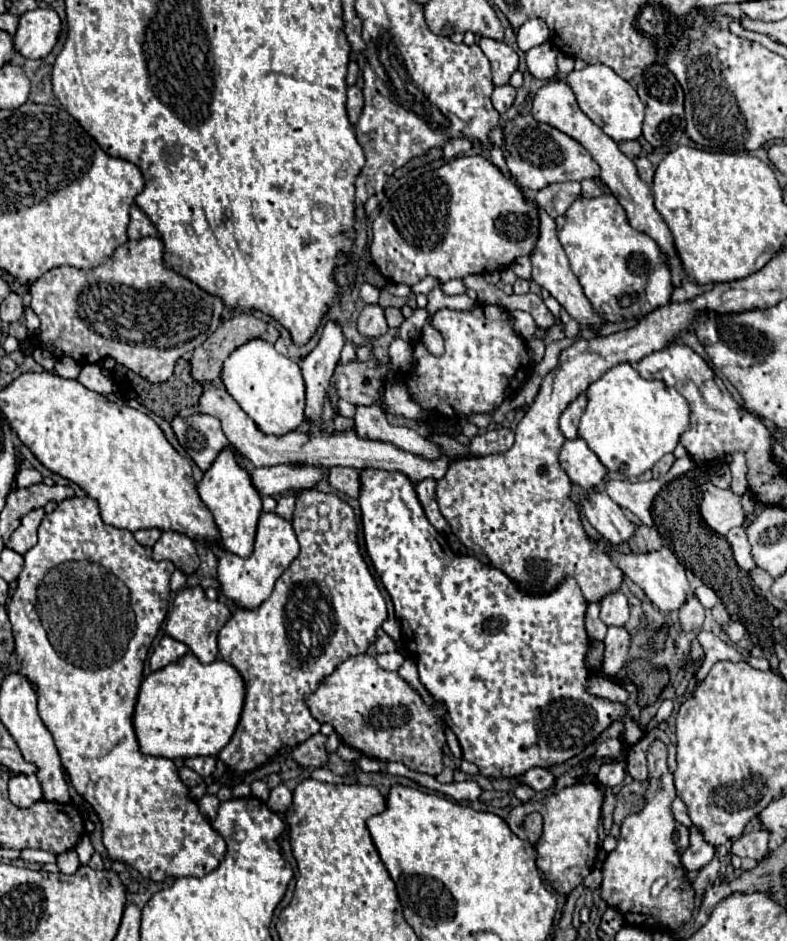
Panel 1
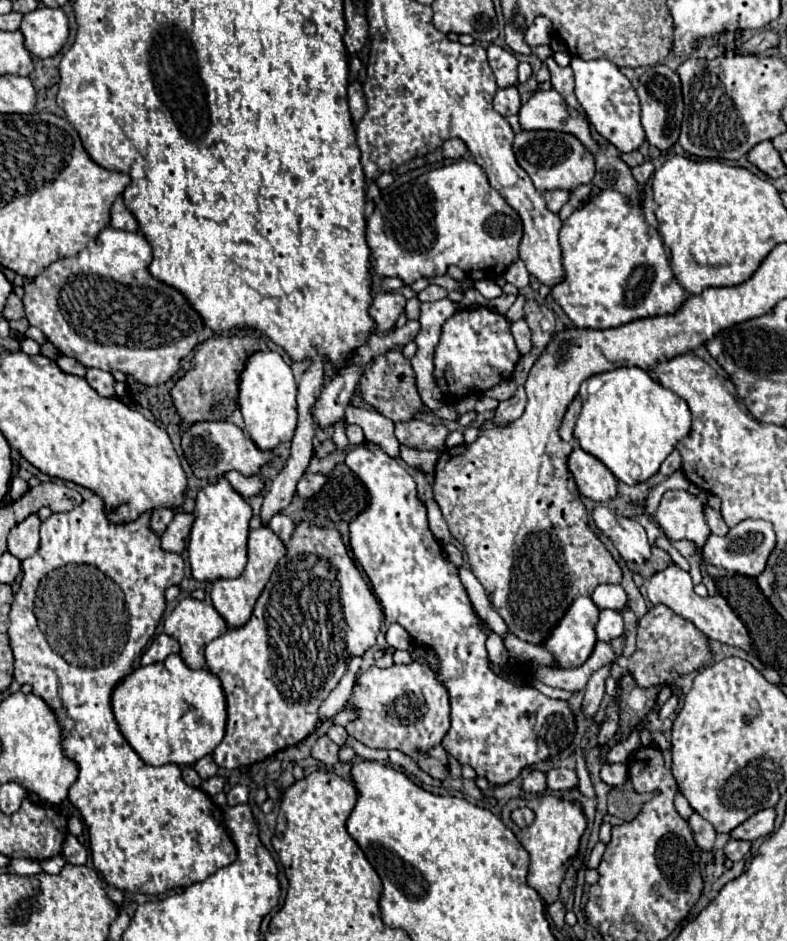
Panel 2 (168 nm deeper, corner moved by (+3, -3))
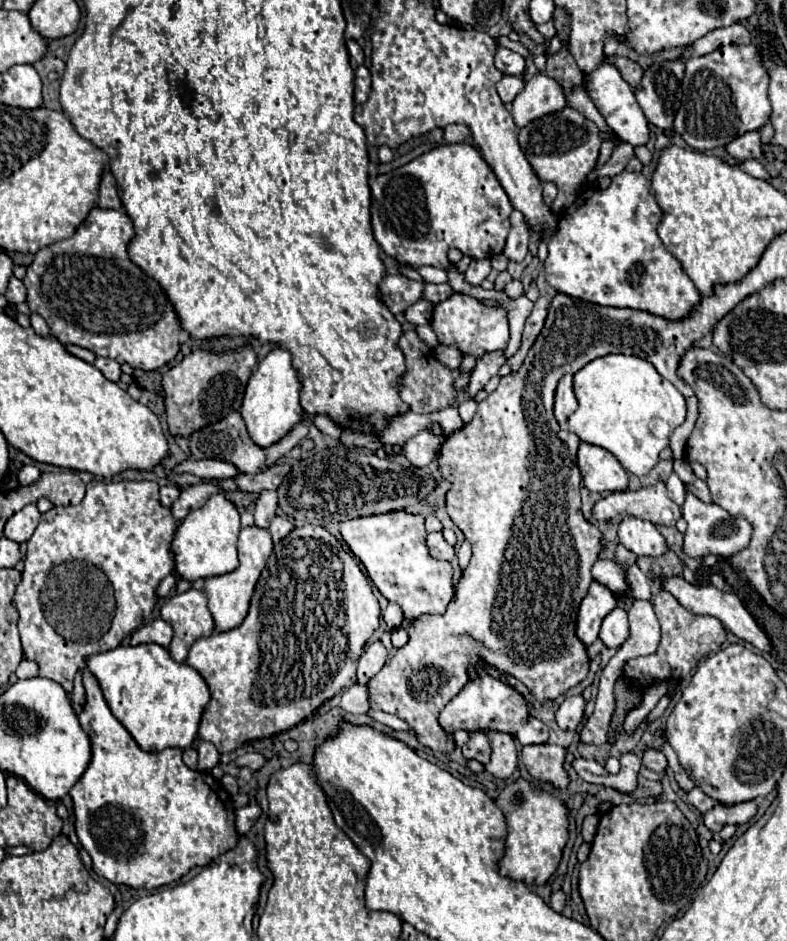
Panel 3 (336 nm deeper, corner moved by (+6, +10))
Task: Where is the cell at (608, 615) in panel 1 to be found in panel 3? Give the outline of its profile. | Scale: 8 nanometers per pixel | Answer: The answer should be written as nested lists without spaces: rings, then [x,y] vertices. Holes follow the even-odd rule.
[[[612,609],[600,627],[600,639],[606,647],[620,647],[628,637],[628,615],[624,609]]]

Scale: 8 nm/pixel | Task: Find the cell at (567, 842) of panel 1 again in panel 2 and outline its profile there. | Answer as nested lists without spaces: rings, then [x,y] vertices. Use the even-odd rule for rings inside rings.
[[[539,796],[539,798],[513,798],[509,804],[505,804],[501,816],[509,816],[515,806],[529,806],[535,812],[535,820],[527,828],[517,828],[507,818],[505,818],[505,822],[515,832],[515,836],[523,844],[523,848],[529,852],[531,862],[529,862],[527,884],[531,888],[535,888],[547,904],[551,904],[559,898],[559,886],[563,882],[563,876],[565,876],[567,868],[573,864],[573,858],[577,856],[579,840],[587,826],[585,814],[573,802],[555,798],[555,796]]]

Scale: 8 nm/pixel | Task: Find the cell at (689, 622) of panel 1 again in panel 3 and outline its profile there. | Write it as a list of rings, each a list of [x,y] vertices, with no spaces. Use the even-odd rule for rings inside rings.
[[[660,591],[654,597],[654,613],[662,627],[662,639],[656,653],[636,657],[624,665],[624,677],[628,677],[636,687],[642,689],[658,679],[680,679],[688,675],[700,659],[704,659],[712,651],[720,651],[720,645],[726,639],[726,631],[716,617],[702,617],[690,613],[668,591]]]

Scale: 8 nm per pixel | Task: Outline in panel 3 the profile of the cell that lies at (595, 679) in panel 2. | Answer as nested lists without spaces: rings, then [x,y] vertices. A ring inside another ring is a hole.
[[[584,695],[566,697],[566,701],[560,705],[560,709],[556,713],[558,727],[564,729],[564,731],[576,731],[582,717],[584,717],[584,707],[586,707]]]

